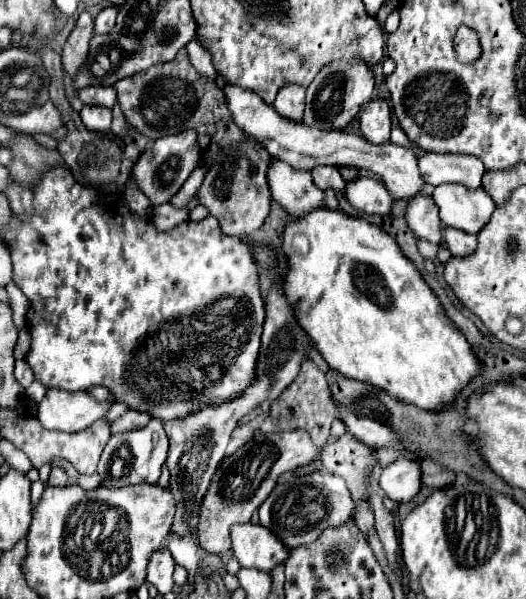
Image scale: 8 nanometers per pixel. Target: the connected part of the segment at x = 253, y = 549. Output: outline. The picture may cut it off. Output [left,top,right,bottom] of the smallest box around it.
[231,524,289,570]

